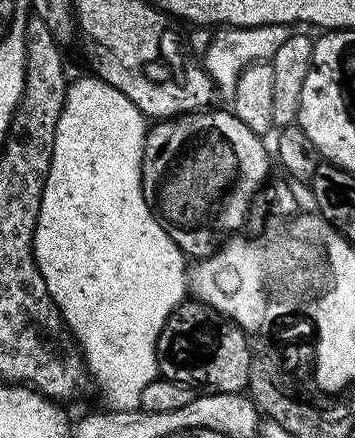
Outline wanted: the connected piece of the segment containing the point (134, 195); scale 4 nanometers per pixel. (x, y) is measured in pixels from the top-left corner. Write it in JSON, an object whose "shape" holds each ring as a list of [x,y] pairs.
{"shape":[[[87,75],[79,81],[71,80],[66,87],[64,111],[60,111],[60,123],[56,123],[56,139],[52,147],[52,163],[48,167],[48,175],[44,183],[44,191],[40,199],[40,211],[36,219],[34,232],[34,258],[38,264],[40,275],[44,275],[44,283],[48,287],[48,295],[56,303],[67,330],[76,338],[82,356],[86,359],[89,376],[98,384],[102,397],[109,410],[132,410],[140,407],[140,395],[149,381],[159,376],[158,340],[164,323],[174,314],[174,309],[188,297],[188,264],[187,258],[174,240],[166,233],[166,225],[148,207],[142,190],[142,148],[146,142],[147,118],[116,87],[101,81],[99,77]]]}

